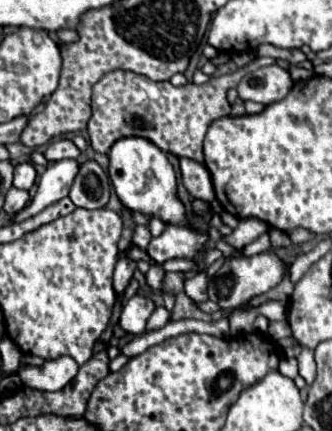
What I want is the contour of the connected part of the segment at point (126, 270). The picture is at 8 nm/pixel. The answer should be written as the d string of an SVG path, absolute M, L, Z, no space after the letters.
M121 254L119 262L115 266L115 278L113 278L113 288L115 288L117 296L121 296L127 290L135 268L137 268L137 262L133 262L133 260L125 258L125 254Z

